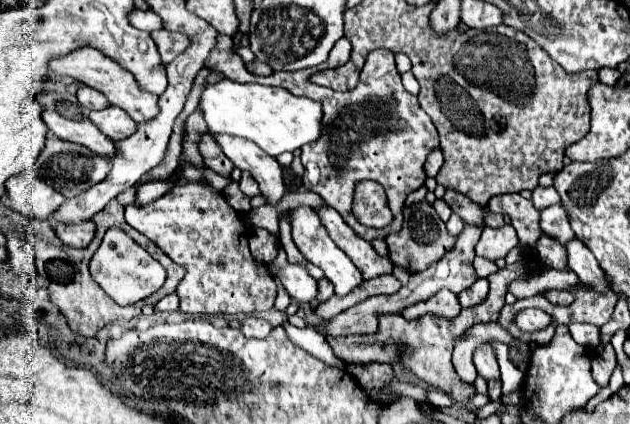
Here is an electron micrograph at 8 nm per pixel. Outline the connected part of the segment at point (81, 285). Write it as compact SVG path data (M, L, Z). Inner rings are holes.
M116 200L108 202L108 206L106 206L104 210L100 210L98 214L94 214L92 220L94 220L94 224L96 224L96 236L94 236L94 240L90 242L90 246L86 246L84 250L74 250L74 248L70 248L70 246L64 246L64 244L56 238L54 228L52 228L52 224L50 224L48 220L34 220L34 218L30 218L30 224L26 226L26 230L32 232L30 242L32 242L32 246L34 246L34 258L36 258L40 276L46 276L46 278L50 280L48 290L50 290L52 302L66 314L66 318L68 318L68 322L70 322L70 328L72 328L76 334L82 334L82 336L88 336L88 338L94 336L100 328L108 326L108 324L114 322L114 320L120 320L120 318L130 320L130 318L138 316L138 314L140 314L140 308L142 308L144 304L156 304L160 298L172 294L172 292L176 290L176 286L180 284L180 280L184 278L184 268L182 268L182 266L178 266L176 262L172 262L152 240L148 240L146 236L142 236L140 232L132 230L132 228L126 224L126 220L124 220L124 206L118 204ZM112 226L120 226L120 230L124 230L130 238L134 238L134 240L136 240L148 254L152 254L152 258L156 258L156 260L166 268L166 272L168 272L168 278L166 278L164 286L162 286L158 292L154 292L150 298L144 298L142 304L136 302L134 306L126 306L126 308L118 306L118 304L116 304L112 298L108 298L108 294L92 280L92 276L90 276L90 272L88 272L88 262L90 262L92 254L94 254L96 248L100 246L100 242L102 242L106 230L112 228Z

